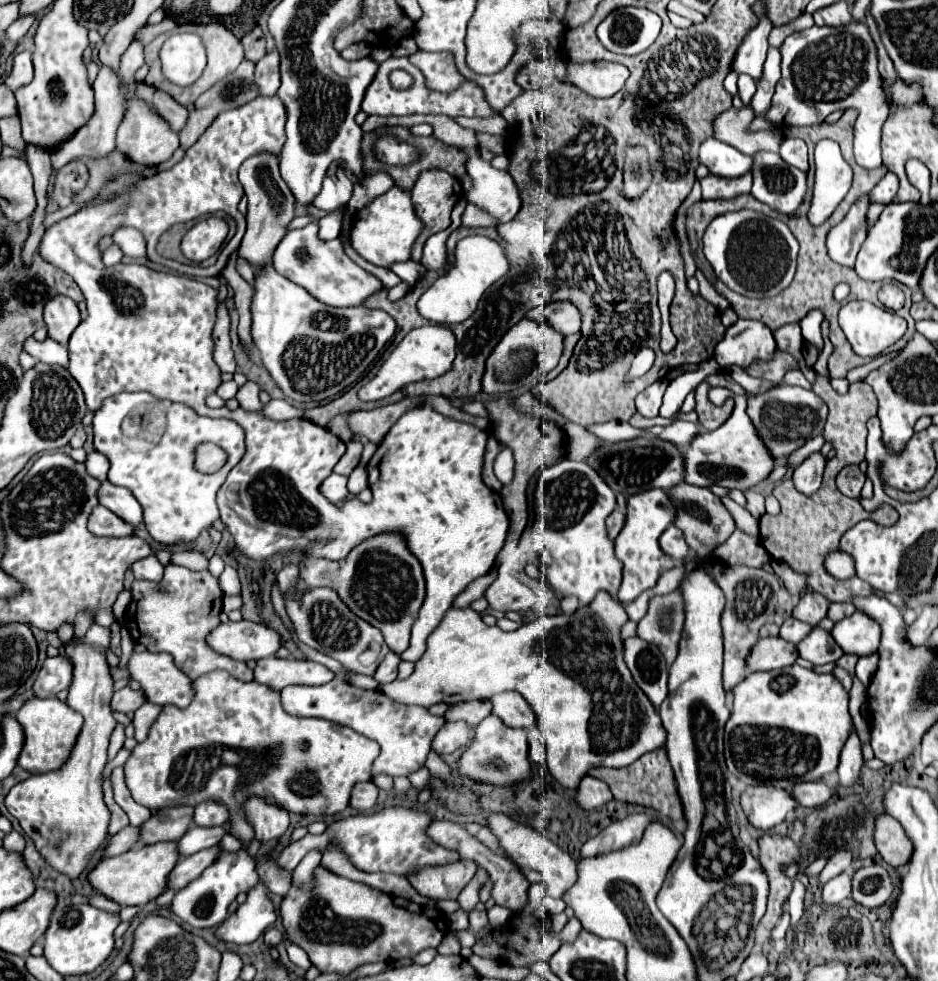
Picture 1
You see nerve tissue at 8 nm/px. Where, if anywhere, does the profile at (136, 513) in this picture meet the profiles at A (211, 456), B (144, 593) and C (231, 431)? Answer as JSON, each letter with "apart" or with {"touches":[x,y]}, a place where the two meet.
{"A":"apart","B":"apart","C":{"touches":[132,495]}}

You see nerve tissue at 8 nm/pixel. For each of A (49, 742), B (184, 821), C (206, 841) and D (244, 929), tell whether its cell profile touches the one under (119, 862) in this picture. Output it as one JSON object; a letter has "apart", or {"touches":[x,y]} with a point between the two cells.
{"A":"apart","B":{"touches":[158,842]},"C":{"touches":[177,849]},"D":"apart"}

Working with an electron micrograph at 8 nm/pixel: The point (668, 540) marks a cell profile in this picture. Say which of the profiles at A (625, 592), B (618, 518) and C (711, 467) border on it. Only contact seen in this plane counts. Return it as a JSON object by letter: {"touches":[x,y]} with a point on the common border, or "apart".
{"A":{"touches":[662,548]},"B":"apart","C":"apart"}

